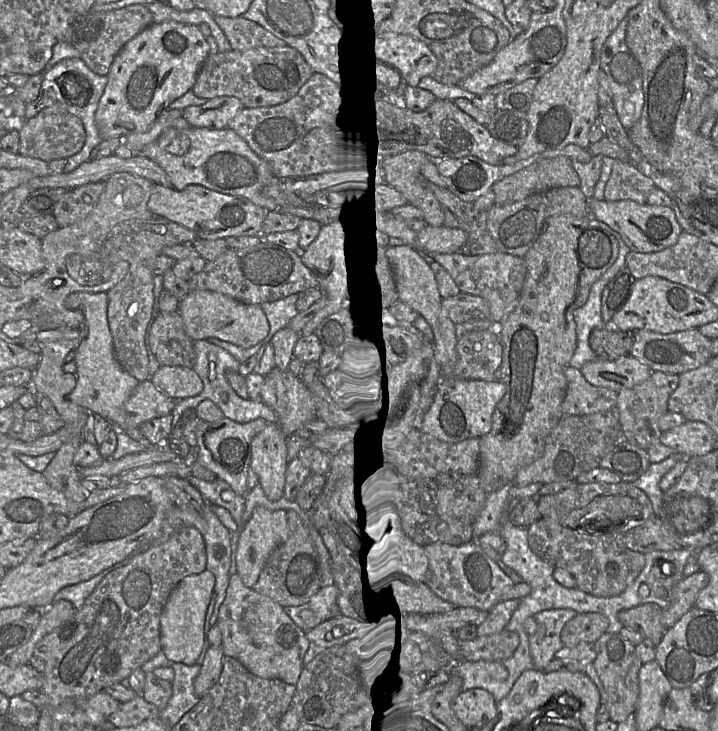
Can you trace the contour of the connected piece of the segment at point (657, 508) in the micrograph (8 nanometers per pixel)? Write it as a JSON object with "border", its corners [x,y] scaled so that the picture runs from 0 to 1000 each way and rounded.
{"border":[[[947,620],[935,622],[918,633],[907,633],[901,643],[880,662],[897,672],[904,680],[911,705],[919,709],[923,672],[919,669],[921,654],[933,644],[946,628],[955,627]]]}

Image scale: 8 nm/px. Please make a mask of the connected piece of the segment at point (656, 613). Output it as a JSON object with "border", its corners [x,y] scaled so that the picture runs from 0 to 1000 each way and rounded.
{"border":[[[900,825],[865,834],[861,847],[869,858],[889,863],[915,884],[929,863],[921,851],[922,837],[916,826]]]}

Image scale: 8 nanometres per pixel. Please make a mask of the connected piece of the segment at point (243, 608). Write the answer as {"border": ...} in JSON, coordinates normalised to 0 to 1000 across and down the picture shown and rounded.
{"border":[[[330,782],[323,784],[309,824],[302,855],[309,866],[311,893],[330,902],[351,922],[370,929],[390,929],[412,937],[430,886],[426,863],[415,858],[397,830],[372,814],[344,803]]]}

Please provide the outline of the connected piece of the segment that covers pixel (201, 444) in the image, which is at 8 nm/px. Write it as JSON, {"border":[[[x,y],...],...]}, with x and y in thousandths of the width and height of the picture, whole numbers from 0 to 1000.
{"border":[[[315,570],[298,577],[279,575],[273,592],[274,632],[316,659],[329,676],[341,679],[345,672],[344,648],[350,631],[350,606],[372,580],[366,572],[344,579],[331,579]]]}

